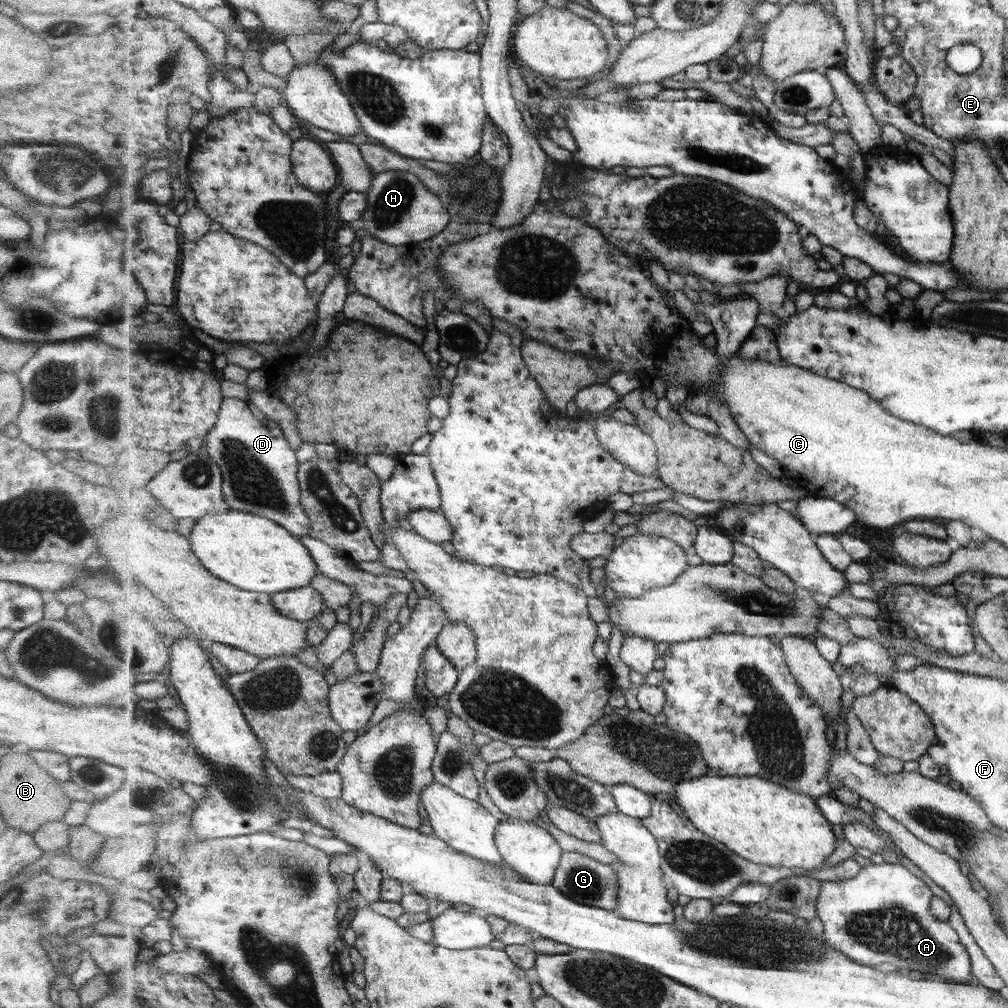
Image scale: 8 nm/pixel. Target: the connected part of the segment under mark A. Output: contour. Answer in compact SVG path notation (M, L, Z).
M871 863L849 880L823 882L817 901L822 938L847 959L865 966L889 963L898 969L918 970L925 977L940 976L955 984L973 983L969 952L956 929L930 911L933 897L931 888L905 866Z

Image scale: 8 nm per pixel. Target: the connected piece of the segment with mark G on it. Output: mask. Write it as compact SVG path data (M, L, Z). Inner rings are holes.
M564 852L552 886L581 904L612 911L620 906L619 876L617 876L616 868L601 864L601 862L581 855L579 852Z

